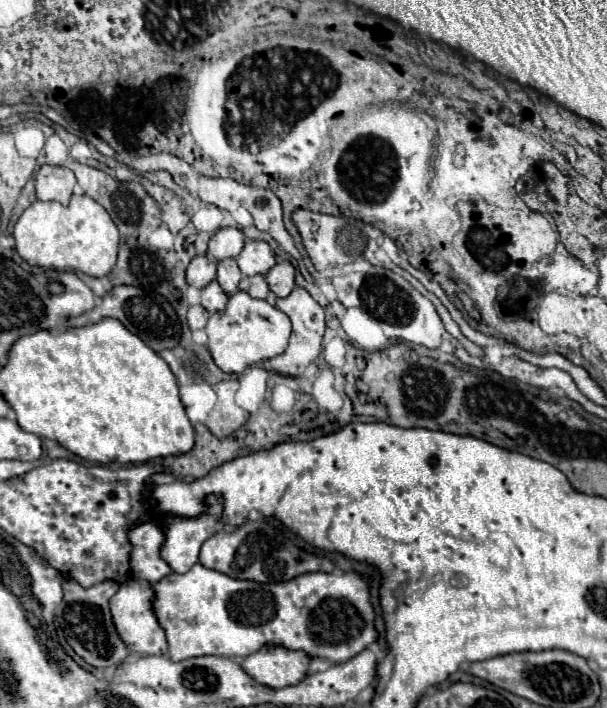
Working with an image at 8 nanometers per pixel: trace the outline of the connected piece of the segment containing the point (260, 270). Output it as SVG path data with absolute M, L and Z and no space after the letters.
M246 239L242 253L236 257L238 267L244 275L266 275L274 265L276 257L266 241Z

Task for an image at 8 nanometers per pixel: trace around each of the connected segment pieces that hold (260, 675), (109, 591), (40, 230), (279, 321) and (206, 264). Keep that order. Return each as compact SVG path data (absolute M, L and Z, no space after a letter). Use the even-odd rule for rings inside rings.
M262 647L260 651L248 655L242 663L244 671L258 683L280 689L292 683L300 683L308 675L308 665L312 657L304 651L292 651L286 647Z
M64 579L64 583L62 583L64 599L56 607L56 619L64 631L68 645L76 651L76 655L80 655L88 665L92 665L96 669L108 669L108 663L118 665L130 655L128 647L120 639L116 627L112 623L112 615L110 615L110 607L108 607L108 601L116 593L116 587L118 587L116 581L102 581L98 585L84 589L74 579Z
M72 195L68 205L56 201L34 201L14 225L18 255L38 267L82 271L104 277L116 263L120 233L108 211L88 195Z
M238 291L230 297L224 311L210 315L206 333L208 349L214 357L214 363L226 373L242 373L248 365L272 359L286 351L290 339L290 319L278 307L270 305L266 299L254 299L246 291Z
M204 255L202 257L194 257L186 269L186 281L192 287L204 289L210 281L216 279L216 263L208 261Z

